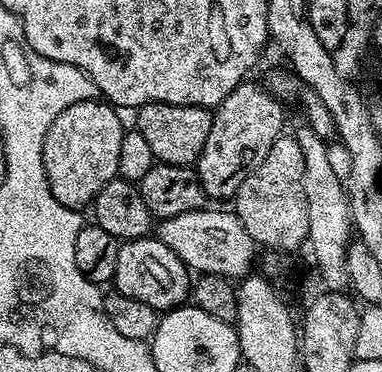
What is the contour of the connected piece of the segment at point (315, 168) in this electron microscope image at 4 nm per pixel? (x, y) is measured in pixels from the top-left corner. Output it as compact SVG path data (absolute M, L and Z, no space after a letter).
M302 124L296 131L300 148L304 152L304 196L308 200L308 246L314 249L314 262L326 281L325 289L342 292L350 285L346 271L346 249L352 241L350 221L350 195L346 193L344 179L336 176L328 161L327 143L316 133L314 127Z

